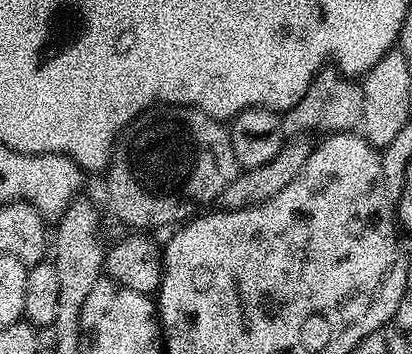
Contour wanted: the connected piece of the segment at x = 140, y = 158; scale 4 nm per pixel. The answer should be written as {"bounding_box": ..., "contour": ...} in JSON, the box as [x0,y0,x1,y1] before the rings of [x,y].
{"bounding_box":[104,106,240,232],"contour":[[[167,106],[165,108],[154,108],[149,112],[138,115],[125,130],[122,131],[110,156],[110,164],[104,171],[106,177],[106,198],[110,201],[110,210],[123,222],[138,232],[154,232],[157,226],[170,226],[185,223],[187,220],[195,217],[210,201],[221,199],[224,188],[232,184],[232,180],[240,173],[240,167],[236,156],[232,152],[232,140],[230,139],[229,129],[219,119],[208,116],[204,112],[194,110],[190,106]]]}

